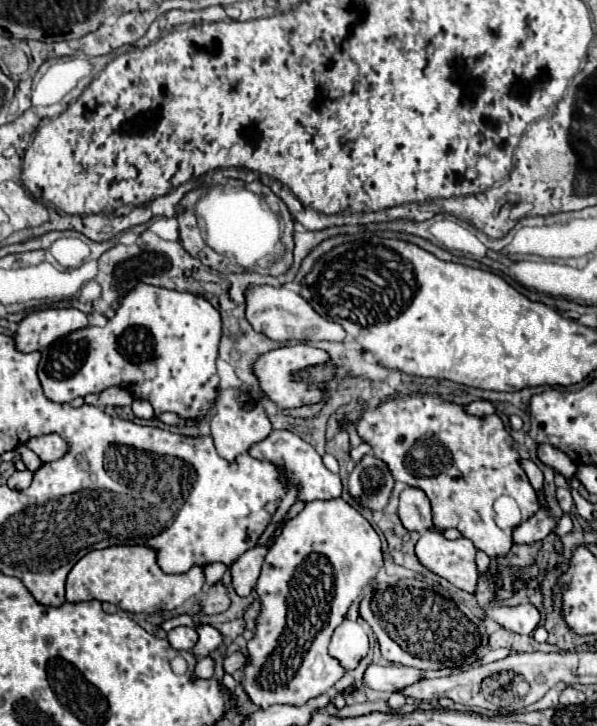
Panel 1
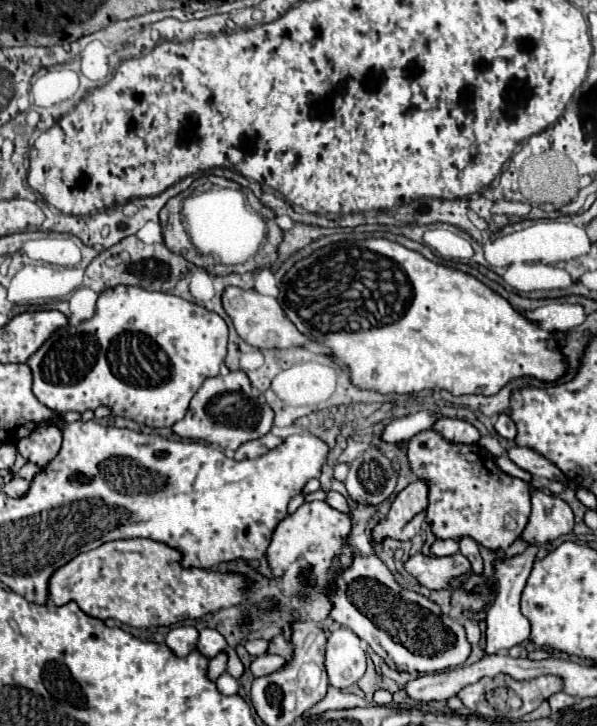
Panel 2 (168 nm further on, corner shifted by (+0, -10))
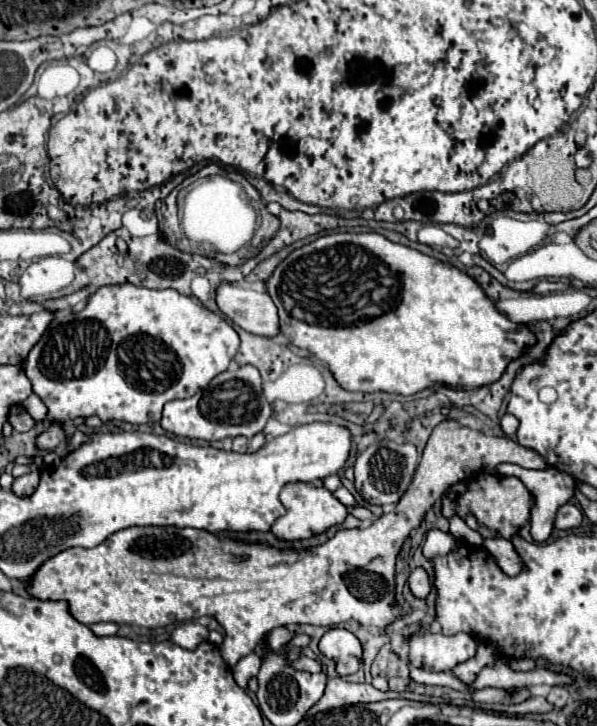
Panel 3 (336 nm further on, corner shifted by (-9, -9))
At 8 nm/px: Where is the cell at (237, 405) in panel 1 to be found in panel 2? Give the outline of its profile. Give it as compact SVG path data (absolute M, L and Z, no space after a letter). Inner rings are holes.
M229 371L229 375L209 377L203 381L201 389L189 403L187 415L173 425L173 431L183 439L219 443L223 449L235 451L241 443L249 439L259 439L269 433L273 425L273 409L269 405L261 405L253 397L253 387L249 383L247 373Z

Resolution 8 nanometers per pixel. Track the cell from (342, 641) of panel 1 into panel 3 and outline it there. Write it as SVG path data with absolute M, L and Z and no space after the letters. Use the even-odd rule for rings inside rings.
M342 628L328 630L320 644L320 652L336 662L336 672L340 676L356 674L362 668L362 644L360 640Z

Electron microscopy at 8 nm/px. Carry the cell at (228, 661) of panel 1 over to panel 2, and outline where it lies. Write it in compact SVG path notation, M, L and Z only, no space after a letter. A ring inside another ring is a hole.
M261 655L257 657L253 663L251 663L251 673L255 677L261 677L261 675L269 675L269 673L275 673L279 669L283 669L287 665L287 659L285 657L279 657L279 655Z

